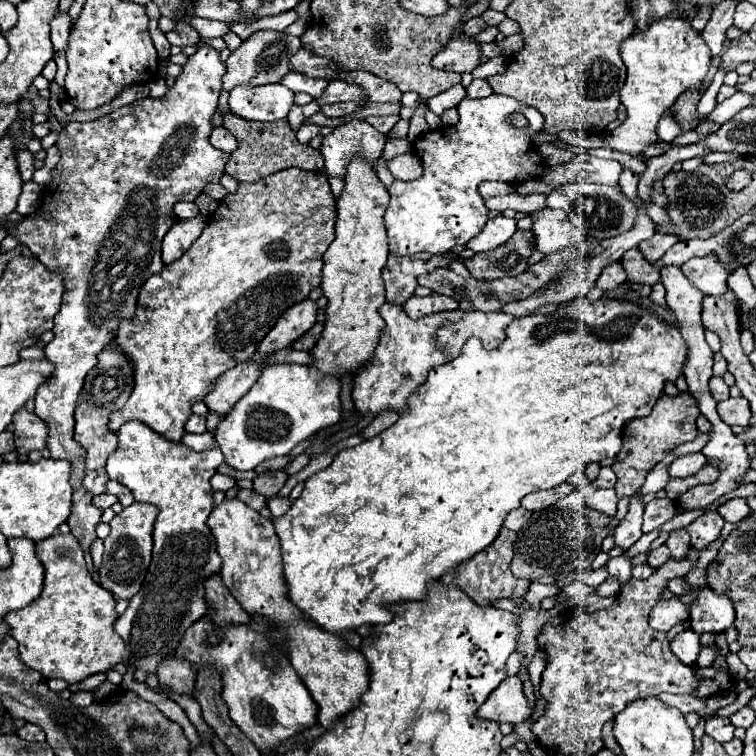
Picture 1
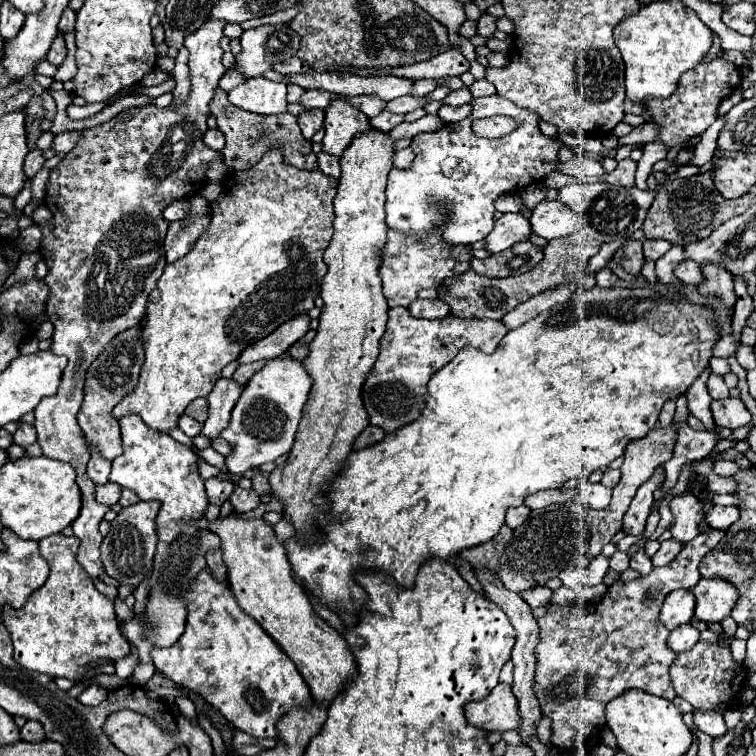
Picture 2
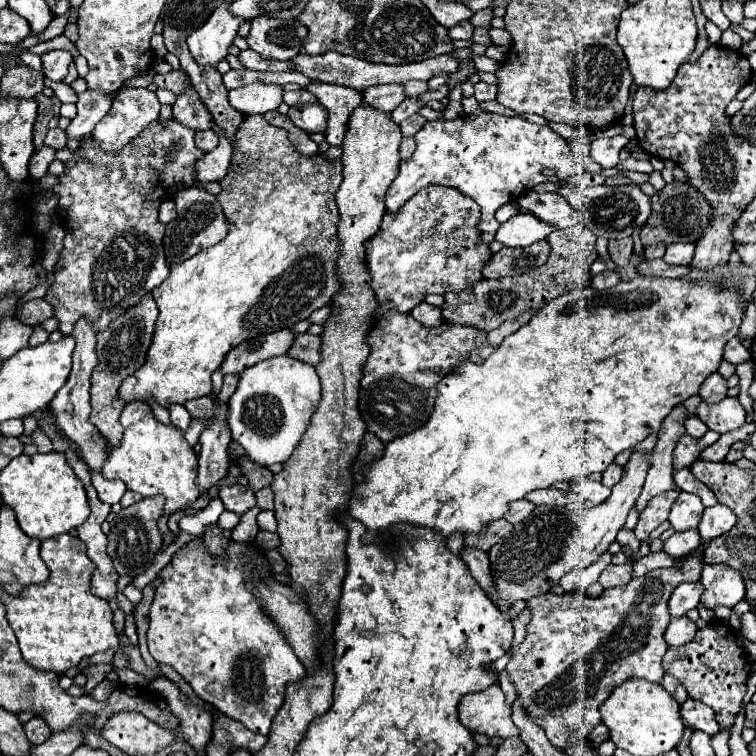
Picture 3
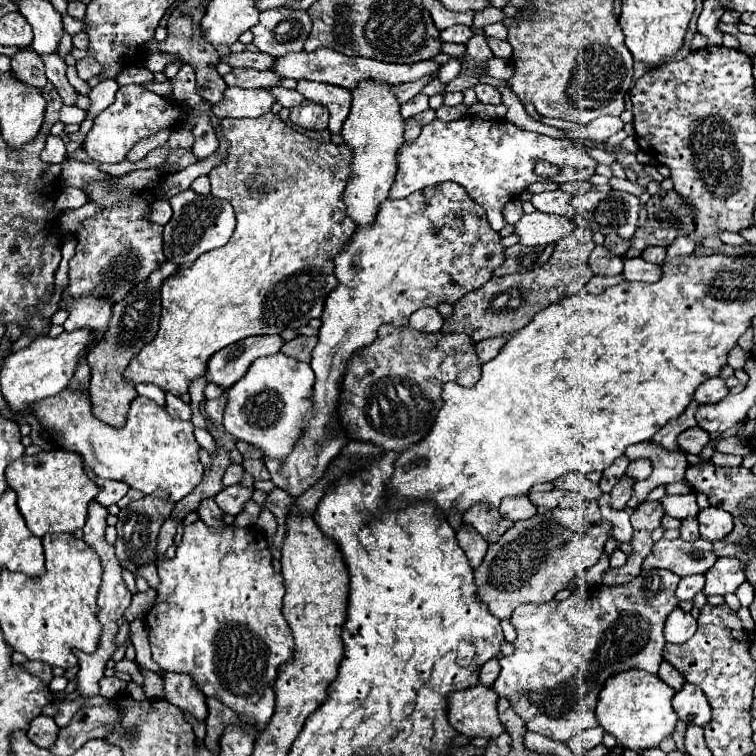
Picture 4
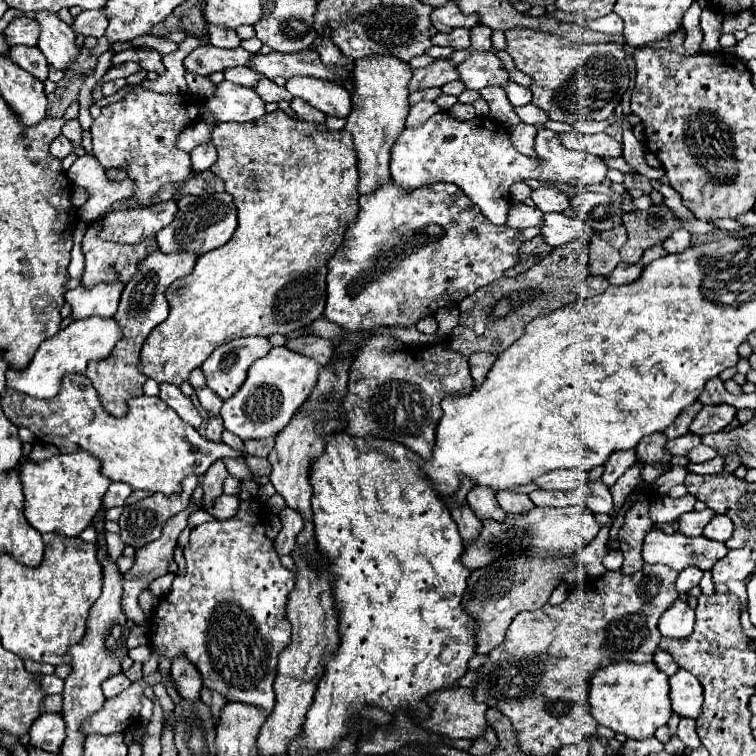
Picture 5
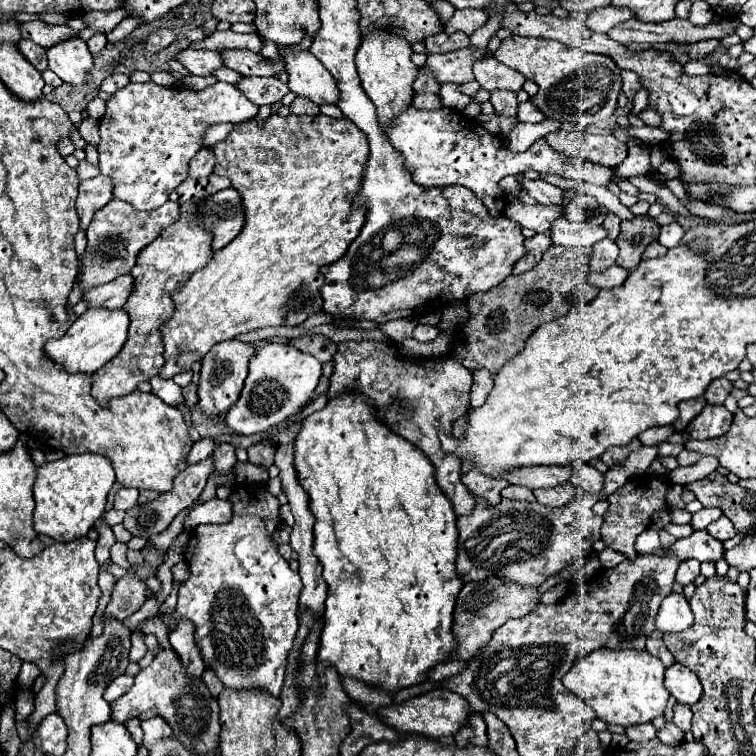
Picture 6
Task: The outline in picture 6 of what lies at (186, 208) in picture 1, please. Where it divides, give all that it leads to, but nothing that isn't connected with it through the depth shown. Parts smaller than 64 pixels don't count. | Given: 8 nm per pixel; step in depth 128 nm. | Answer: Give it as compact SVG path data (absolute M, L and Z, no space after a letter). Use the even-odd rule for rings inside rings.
M110 200L104 208L100 208L86 230L88 246L80 262L80 276L76 280L76 288L70 292L68 298L70 306L82 300L80 296L84 290L112 282L116 276L130 274L138 252L144 246L148 246L162 232L162 228L166 228L176 220L178 220L178 202L170 202L170 200L164 206L150 212L138 212L130 204L124 204L120 200Z

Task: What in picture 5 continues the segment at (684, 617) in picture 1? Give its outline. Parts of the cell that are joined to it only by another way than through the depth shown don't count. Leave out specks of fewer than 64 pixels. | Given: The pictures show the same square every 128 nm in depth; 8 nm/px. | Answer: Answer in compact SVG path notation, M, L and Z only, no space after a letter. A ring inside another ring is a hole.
M696 566L684 568L684 570L678 574L678 578L676 578L676 588L678 588L678 592L688 594L688 592L700 582L700 578L702 578L702 570L700 570L700 568L696 568Z

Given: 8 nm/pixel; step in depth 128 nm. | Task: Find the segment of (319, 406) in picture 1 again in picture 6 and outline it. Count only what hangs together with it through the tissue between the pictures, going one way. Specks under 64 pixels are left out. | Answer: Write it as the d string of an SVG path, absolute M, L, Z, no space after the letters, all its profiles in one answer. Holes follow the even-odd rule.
M264 344L256 348L256 356L250 358L246 386L238 402L228 410L226 422L238 434L256 434L264 432L292 414L298 414L308 400L314 396L318 380L322 376L322 364L310 356L300 352L290 344Z

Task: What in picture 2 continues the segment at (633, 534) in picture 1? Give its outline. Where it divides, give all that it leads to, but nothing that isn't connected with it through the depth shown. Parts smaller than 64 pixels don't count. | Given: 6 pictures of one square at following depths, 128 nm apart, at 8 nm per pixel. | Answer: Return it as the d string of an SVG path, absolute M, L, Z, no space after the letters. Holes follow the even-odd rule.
M660 466L660 468L656 468L656 472L652 474L652 478L646 480L646 482L638 488L638 492L636 492L636 496L634 496L634 500L632 500L626 516L624 516L624 530L626 530L628 534L634 534L634 536L636 536L636 534L642 534L642 532L644 532L646 518L648 518L650 506L652 506L652 502L654 502L654 496L652 496L652 494L654 494L654 490L660 490L660 488L662 488L664 480L666 480L666 474L664 474L664 468Z

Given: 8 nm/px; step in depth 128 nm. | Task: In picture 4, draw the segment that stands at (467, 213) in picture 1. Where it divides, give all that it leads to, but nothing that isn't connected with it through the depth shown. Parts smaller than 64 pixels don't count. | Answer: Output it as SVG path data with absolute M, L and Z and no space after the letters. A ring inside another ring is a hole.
M466 116L454 122L432 120L420 132L414 142L404 142L396 154L398 172L392 184L390 196L404 198L430 184L452 180L466 188L470 198L478 202L494 230L502 230L504 204L516 198L532 182L544 180L534 172L536 160L542 158L560 168L554 182L564 184L570 180L590 180L596 174L596 160L584 150L574 146L566 138L550 138L536 132L526 132L508 120L482 120L478 116Z

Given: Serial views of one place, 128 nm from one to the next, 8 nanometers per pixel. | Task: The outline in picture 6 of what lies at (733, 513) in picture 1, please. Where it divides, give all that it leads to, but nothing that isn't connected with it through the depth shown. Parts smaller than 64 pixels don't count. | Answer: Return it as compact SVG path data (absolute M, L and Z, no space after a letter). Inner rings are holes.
M722 516L720 520L716 520L716 522L712 522L708 528L706 528L714 538L718 538L718 540L728 540L728 538L734 538L738 532L736 532L736 528L734 528L734 524L726 518L726 516Z

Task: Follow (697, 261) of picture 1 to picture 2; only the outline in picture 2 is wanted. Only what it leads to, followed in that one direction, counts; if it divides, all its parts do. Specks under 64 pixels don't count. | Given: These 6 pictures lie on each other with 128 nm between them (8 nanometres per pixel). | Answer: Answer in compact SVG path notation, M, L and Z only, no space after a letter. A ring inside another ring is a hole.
M684 260L676 266L676 278L680 278L682 282L686 284L700 284L700 278L702 278L702 272L700 272L700 266L694 262L694 260Z

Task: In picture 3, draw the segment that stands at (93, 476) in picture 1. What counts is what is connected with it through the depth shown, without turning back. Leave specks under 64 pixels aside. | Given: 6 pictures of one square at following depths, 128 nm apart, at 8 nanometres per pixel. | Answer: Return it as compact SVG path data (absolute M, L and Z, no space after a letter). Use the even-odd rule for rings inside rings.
M80 318L76 322L74 330L72 330L72 336L76 338L76 348L74 348L74 354L72 354L72 372L70 372L66 384L58 390L58 394L54 396L54 400L50 402L48 408L52 410L58 428L70 440L74 440L80 446L86 464L92 470L100 470L106 456L108 456L106 454L106 444L102 440L94 440L94 434L98 434L98 430L88 420L88 416L90 416L90 376L92 376L94 366L98 364L98 358L96 358L96 352L94 352L94 348L96 348L96 330L92 328L92 324L86 318Z

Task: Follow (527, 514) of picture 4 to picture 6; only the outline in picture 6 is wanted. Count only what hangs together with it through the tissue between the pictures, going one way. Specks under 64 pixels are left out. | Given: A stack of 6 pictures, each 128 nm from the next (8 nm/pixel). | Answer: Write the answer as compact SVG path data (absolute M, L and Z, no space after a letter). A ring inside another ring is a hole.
M512 484L502 490L502 496L504 496L504 498L510 498L510 500L528 500L528 502L534 502L534 500L536 500L530 488L512 486Z

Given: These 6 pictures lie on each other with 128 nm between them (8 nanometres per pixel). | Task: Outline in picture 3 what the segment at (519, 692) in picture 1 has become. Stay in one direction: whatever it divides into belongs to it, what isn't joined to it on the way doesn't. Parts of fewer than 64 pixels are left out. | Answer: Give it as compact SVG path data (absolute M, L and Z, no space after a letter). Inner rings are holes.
M498 684L488 690L462 696L458 704L458 720L470 730L486 736L518 736L520 730L510 718L512 710L504 702L504 692Z

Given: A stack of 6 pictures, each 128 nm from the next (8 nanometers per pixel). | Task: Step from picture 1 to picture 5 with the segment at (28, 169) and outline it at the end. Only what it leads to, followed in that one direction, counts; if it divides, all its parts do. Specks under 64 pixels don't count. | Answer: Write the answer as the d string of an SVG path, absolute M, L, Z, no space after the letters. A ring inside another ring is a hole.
M58 136L52 144L50 144L50 152L52 152L52 156L56 156L56 158L66 158L68 154L72 154L72 144L70 144L70 140L68 138L64 138L64 136Z

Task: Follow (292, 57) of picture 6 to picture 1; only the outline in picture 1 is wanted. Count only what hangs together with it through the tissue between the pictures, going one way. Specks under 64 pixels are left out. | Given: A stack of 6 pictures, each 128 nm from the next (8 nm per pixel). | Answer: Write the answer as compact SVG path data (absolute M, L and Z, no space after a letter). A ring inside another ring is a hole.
M352 118L350 122L334 128L322 140L322 156L326 162L324 172L328 176L344 176L348 162L352 156L360 154L370 164L376 164L382 148L386 144L386 136L380 134L366 120Z

